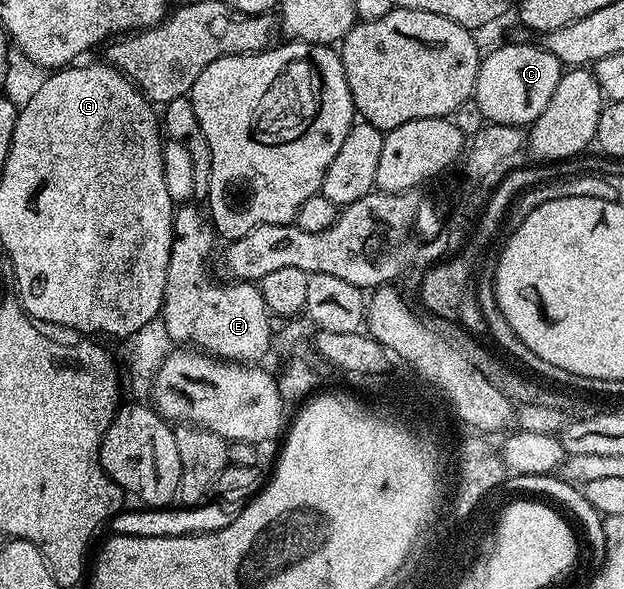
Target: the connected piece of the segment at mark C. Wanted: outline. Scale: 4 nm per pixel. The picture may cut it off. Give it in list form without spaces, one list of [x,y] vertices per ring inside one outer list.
[[[503,44],[480,59],[473,104],[479,107],[484,121],[530,126],[549,106],[565,68],[547,48],[535,44]]]

